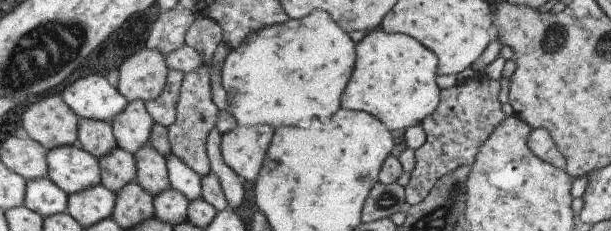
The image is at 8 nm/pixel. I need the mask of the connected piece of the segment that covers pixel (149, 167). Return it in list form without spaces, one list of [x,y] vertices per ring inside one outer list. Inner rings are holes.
[[[149,142],[141,145],[141,149],[137,149],[133,157],[136,170],[134,181],[141,189],[147,191],[151,197],[155,197],[169,187],[166,159],[157,151],[153,151]]]

